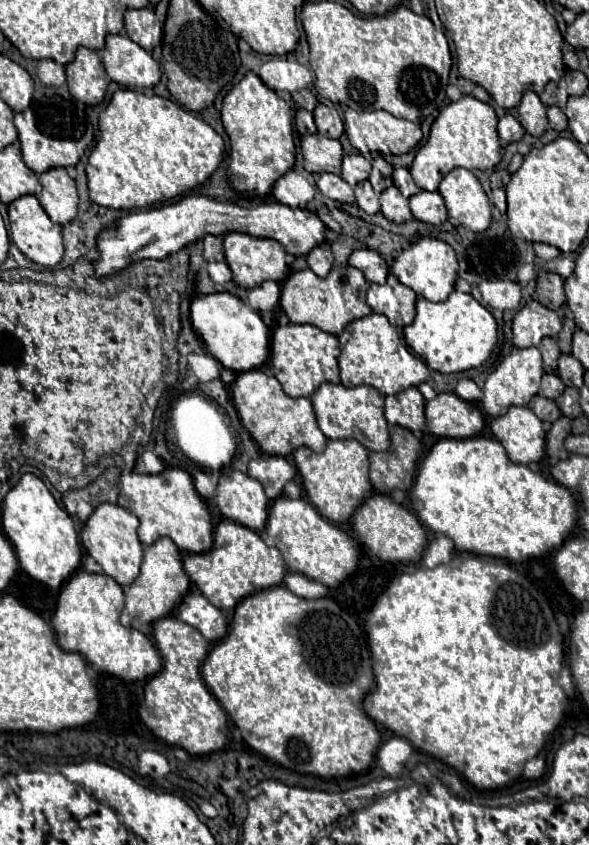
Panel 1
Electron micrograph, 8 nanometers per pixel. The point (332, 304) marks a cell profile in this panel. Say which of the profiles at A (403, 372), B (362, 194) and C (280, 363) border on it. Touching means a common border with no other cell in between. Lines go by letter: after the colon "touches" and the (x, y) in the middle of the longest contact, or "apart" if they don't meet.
A: touches (354, 320)
B: apart
C: touches (313, 326)

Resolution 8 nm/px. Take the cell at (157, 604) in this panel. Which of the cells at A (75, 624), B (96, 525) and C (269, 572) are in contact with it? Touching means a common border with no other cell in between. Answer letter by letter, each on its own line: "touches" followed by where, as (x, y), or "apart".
A: touches (122, 611)
B: touches (139, 569)
C: touches (186, 571)

